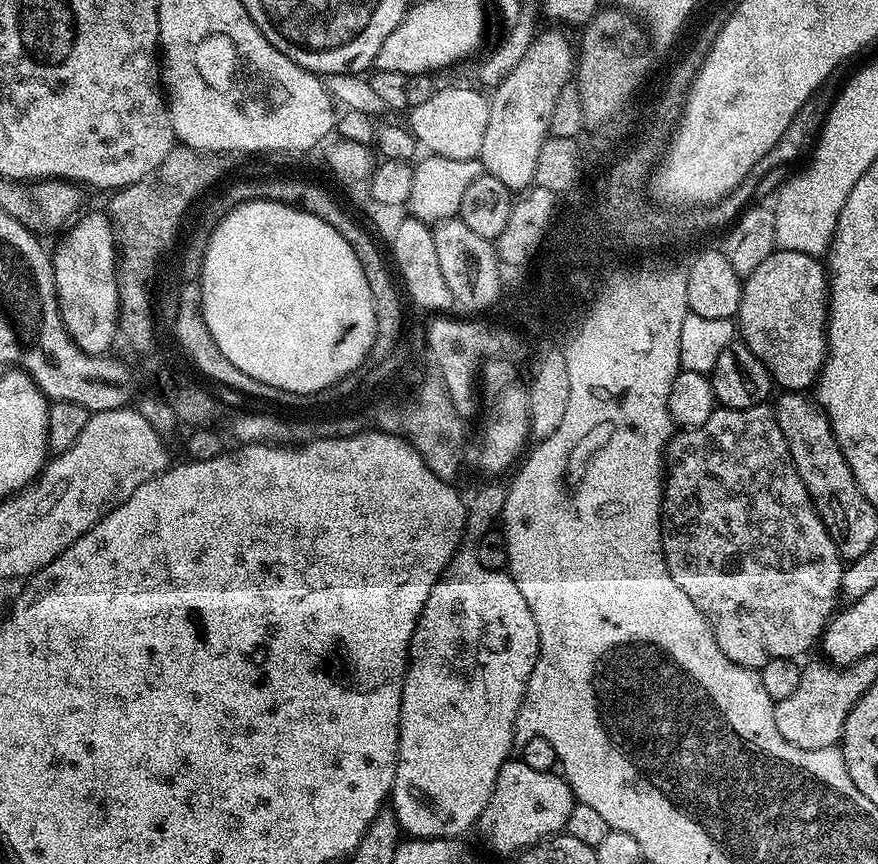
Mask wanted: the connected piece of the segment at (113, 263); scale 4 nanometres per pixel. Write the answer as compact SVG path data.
M103 211L83 216L71 225L70 236L60 250L51 253L56 275L56 301L68 337L86 354L102 356L118 340L118 241Z

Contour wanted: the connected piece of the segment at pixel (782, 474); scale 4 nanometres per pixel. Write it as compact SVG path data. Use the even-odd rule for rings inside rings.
M765 402L749 408L720 406L710 414L710 418L706 418L706 422L702 422L702 426L685 428L673 435L666 449L666 479L664 502L660 513L660 537L670 578L674 578L676 585L686 593L686 598L690 598L690 602L694 602L694 606L698 606L701 614L708 617L708 625L712 627L718 650L722 650L722 654L726 654L726 658L730 658L730 662L738 666L759 670L774 658L800 658L815 640L817 643L823 637L825 626L837 611L836 592L838 596L841 591L840 579L846 564L830 538L822 518L816 512L816 507L812 505L810 494L794 466L788 443L776 421L776 409L771 403Z

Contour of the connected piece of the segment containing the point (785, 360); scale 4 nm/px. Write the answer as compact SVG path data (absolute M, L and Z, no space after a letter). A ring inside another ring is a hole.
M777 250L758 270L743 277L739 339L758 354L781 389L804 392L819 381L828 354L829 297L830 276L825 265L806 254Z

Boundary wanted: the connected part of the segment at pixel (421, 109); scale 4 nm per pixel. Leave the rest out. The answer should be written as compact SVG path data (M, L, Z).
M460 86L439 87L429 101L411 107L408 127L415 134L417 143L431 155L451 159L477 159L482 139L489 122L489 99L472 88Z

